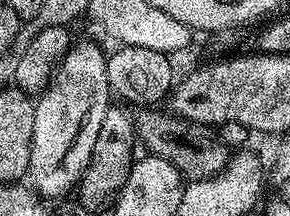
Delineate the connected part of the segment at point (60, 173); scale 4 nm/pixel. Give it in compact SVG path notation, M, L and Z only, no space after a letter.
M79 43L69 47L63 62L56 68L52 84L34 103L36 108L34 137L30 149L27 178L36 194L45 200L56 199L79 184L81 177L84 176L84 170L88 167L90 153L94 153L94 141L98 141L98 129L102 129L102 117L106 117L106 109L110 106L110 92L106 77L108 60L105 52L100 52L92 43Z

